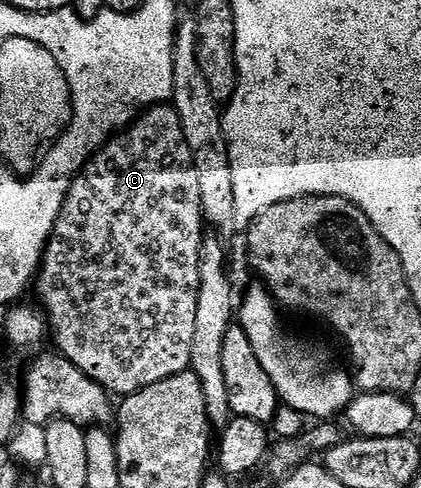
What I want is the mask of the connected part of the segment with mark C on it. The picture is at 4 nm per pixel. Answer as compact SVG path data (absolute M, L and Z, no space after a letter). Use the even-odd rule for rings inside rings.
M162 103L160 105L149 106L148 109L144 110L144 112L138 116L132 125L128 126L124 131L118 132L116 135L110 137L96 153L92 154L84 166L83 171L74 177L71 187L65 196L63 207L57 216L57 222L53 225L49 241L45 244L45 253L41 256L41 268L35 277L35 289L37 285L37 293L41 296L39 305L43 310L43 316L47 322L47 329L51 334L51 341L53 337L54 343L57 344L57 346L55 346L56 352L71 363L75 363L75 367L79 367L79 371L83 371L83 375L95 379L95 383L99 383L103 386L106 393L110 395L116 395L116 393L128 395L139 391L143 387L151 387L151 383L159 383L171 375L179 375L189 369L189 364L191 363L191 339L195 339L195 303L199 299L199 263L201 262L201 242L203 240L201 225L203 226L203 218L201 215L201 200L199 199L199 175L195 175L195 163L191 159L191 151L183 139L183 125L179 123L179 115L174 111L172 104Z

